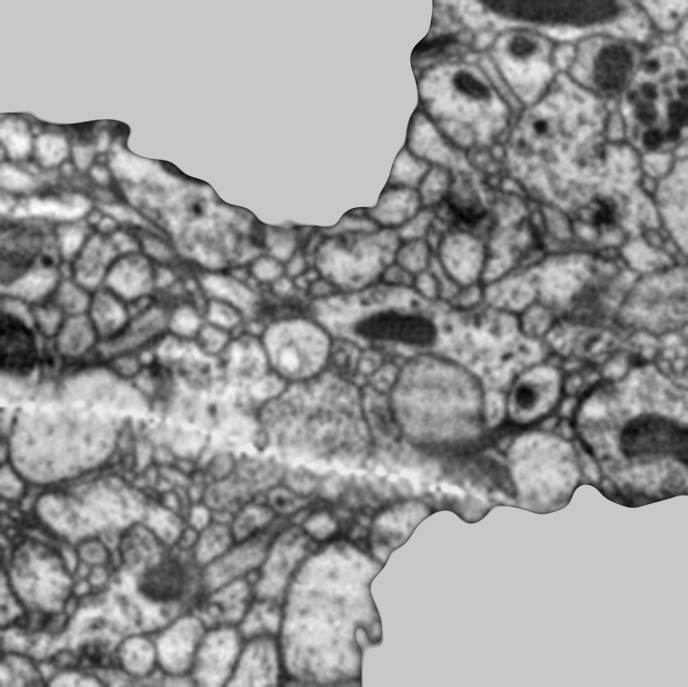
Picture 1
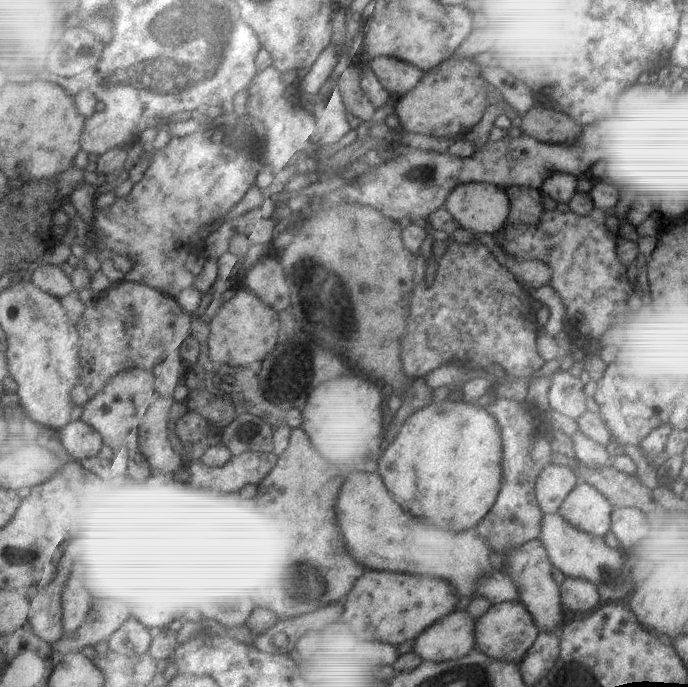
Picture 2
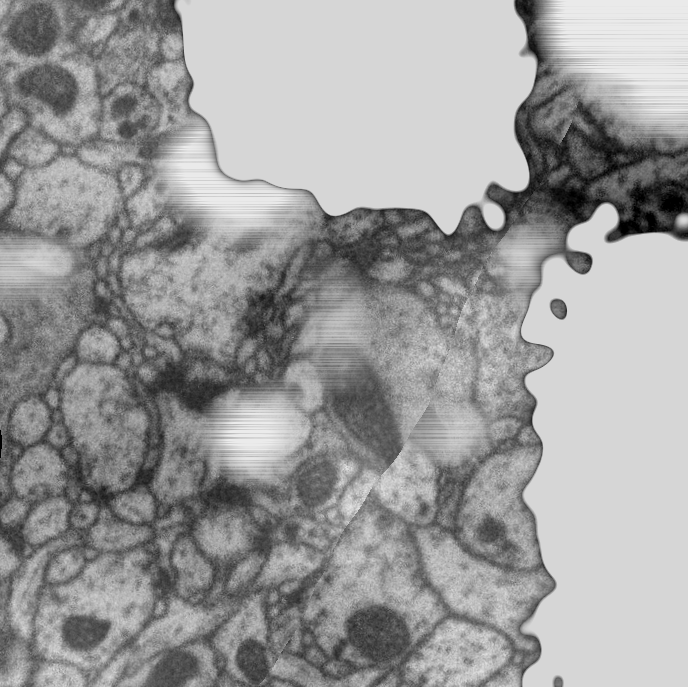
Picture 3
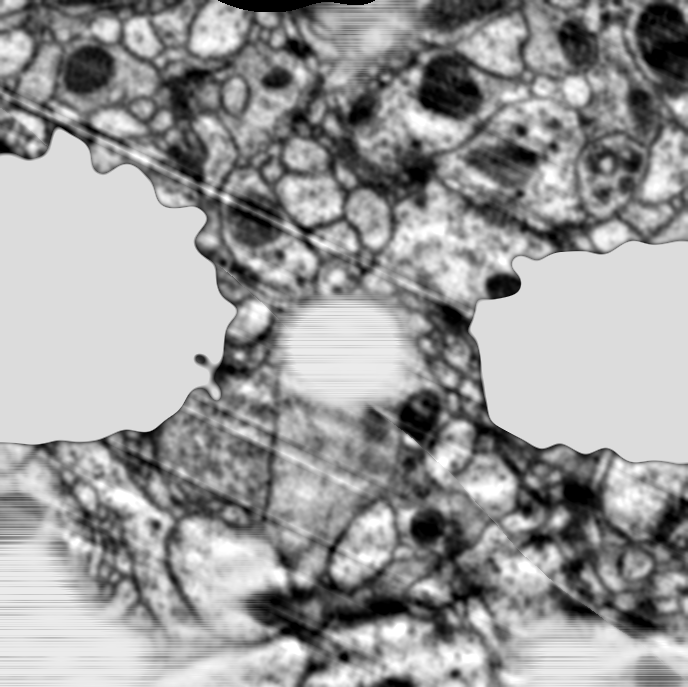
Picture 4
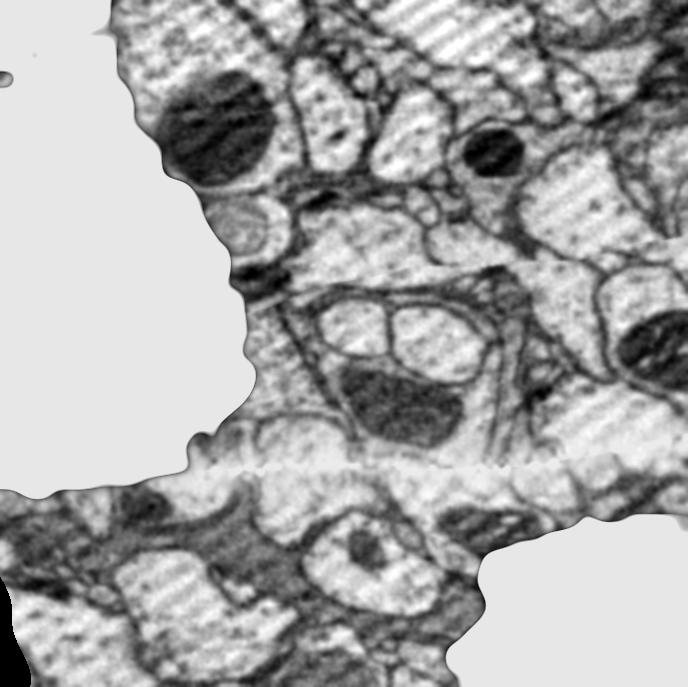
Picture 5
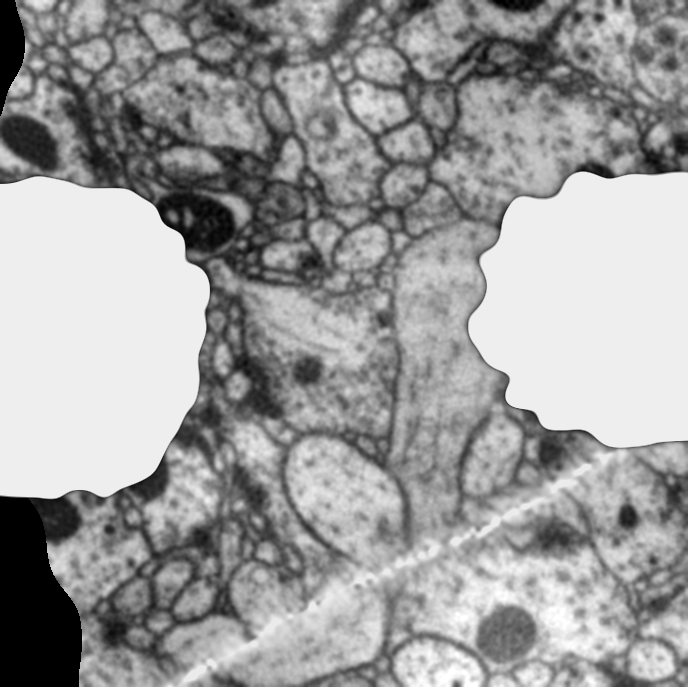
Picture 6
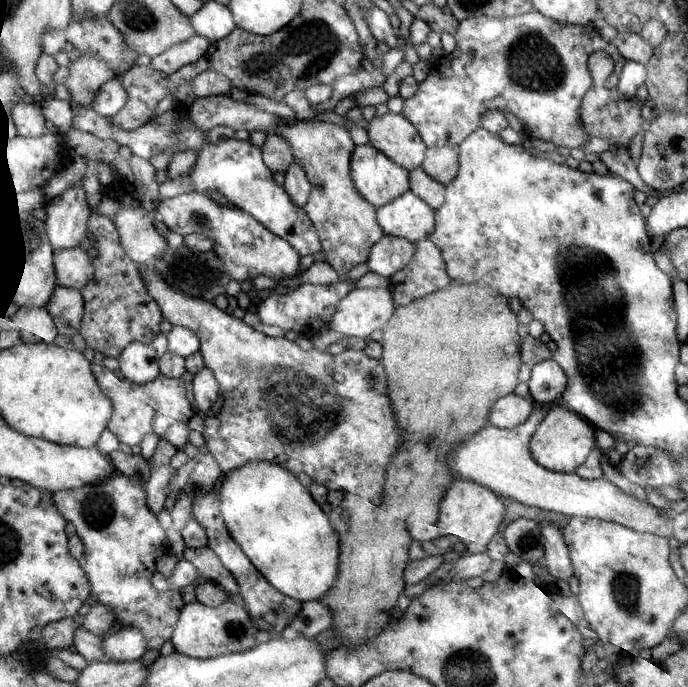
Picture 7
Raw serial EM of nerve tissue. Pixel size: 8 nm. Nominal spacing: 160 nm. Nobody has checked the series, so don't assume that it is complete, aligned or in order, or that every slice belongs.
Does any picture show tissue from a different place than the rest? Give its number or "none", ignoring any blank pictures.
5

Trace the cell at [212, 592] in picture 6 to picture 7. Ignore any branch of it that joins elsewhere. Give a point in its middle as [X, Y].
[127, 645]

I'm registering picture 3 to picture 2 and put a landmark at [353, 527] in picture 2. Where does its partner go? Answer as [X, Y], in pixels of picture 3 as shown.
[421, 578]

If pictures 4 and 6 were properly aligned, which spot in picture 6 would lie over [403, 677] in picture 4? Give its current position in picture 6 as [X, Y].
[518, 604]

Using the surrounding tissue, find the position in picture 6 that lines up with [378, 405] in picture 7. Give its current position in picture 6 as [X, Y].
[392, 341]

